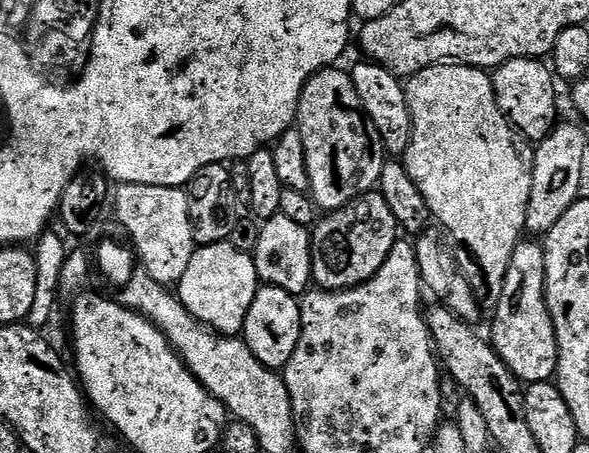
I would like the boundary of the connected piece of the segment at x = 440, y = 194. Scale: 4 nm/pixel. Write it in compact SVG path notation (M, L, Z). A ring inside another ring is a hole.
M465 64L427 66L413 75L405 87L412 120L410 146L404 155L406 171L416 188L420 188L420 196L424 196L433 221L470 253L475 266L474 274L472 270L469 275L470 286L479 307L493 308L504 292L504 276L513 250L524 238L528 196L532 192L534 146L515 130L498 107L494 83L485 69Z

